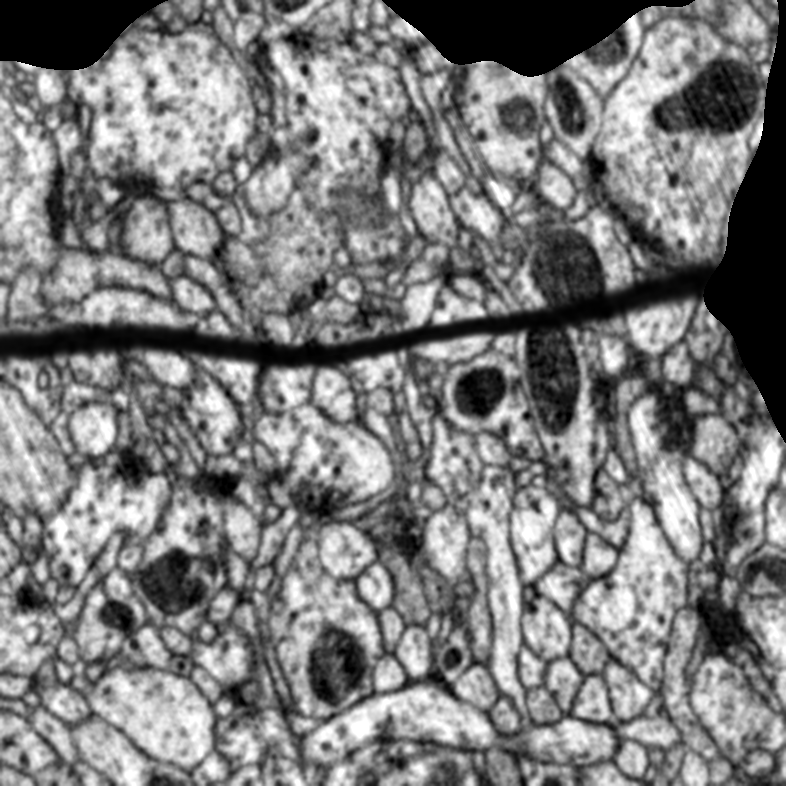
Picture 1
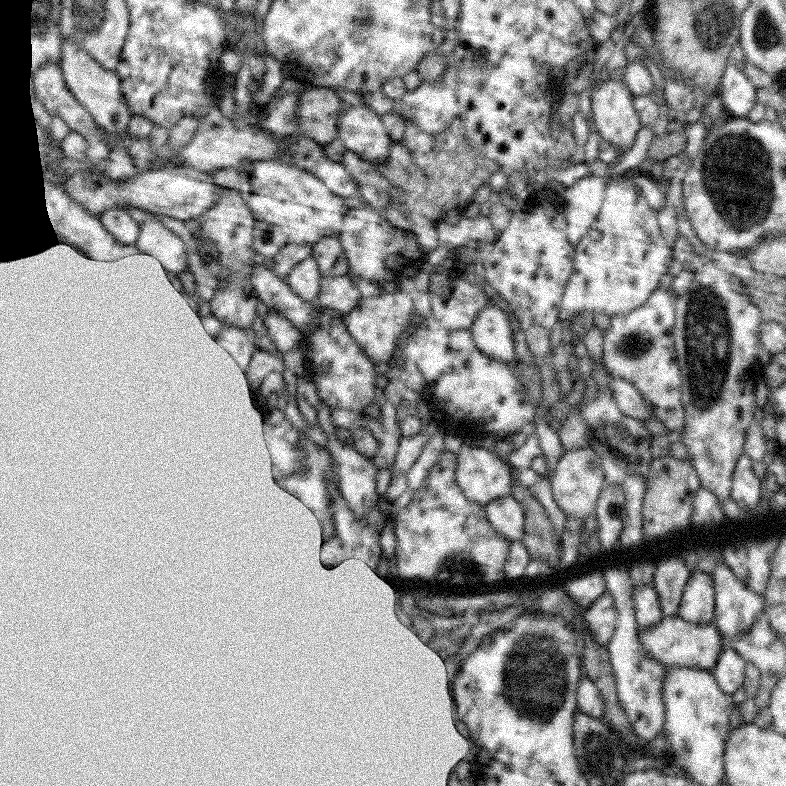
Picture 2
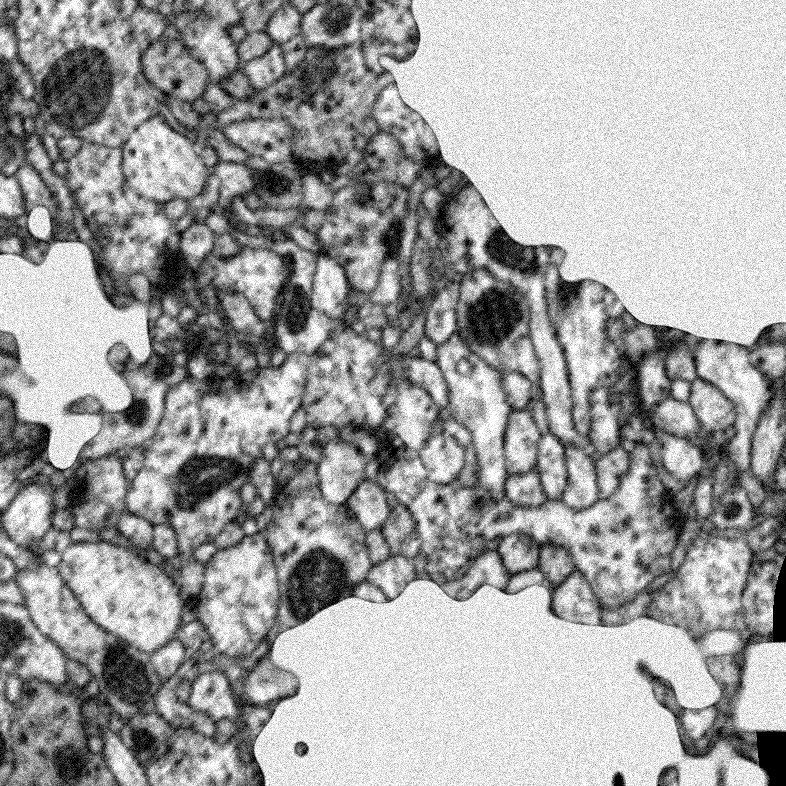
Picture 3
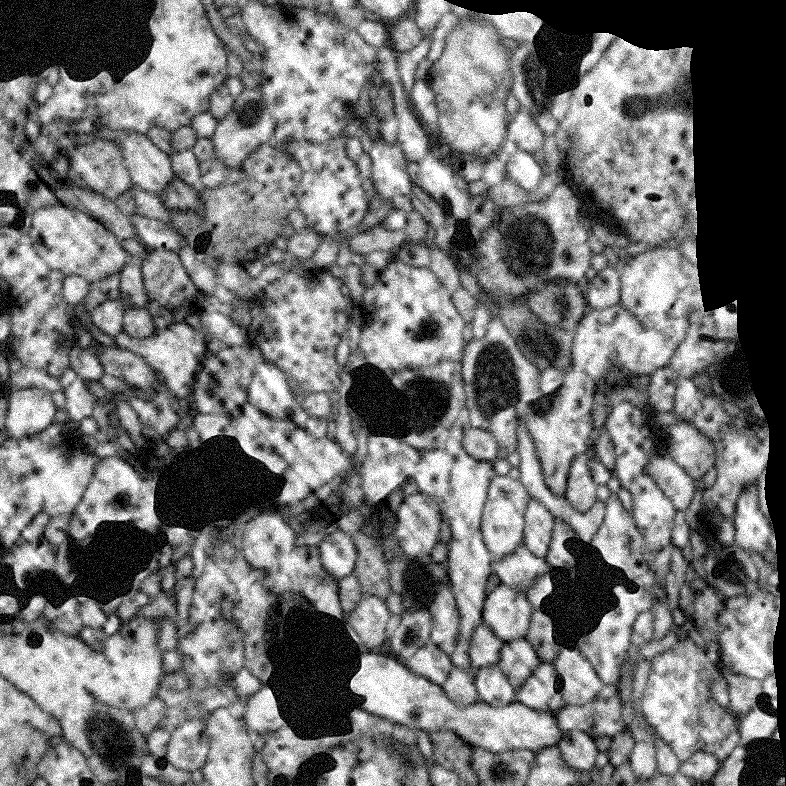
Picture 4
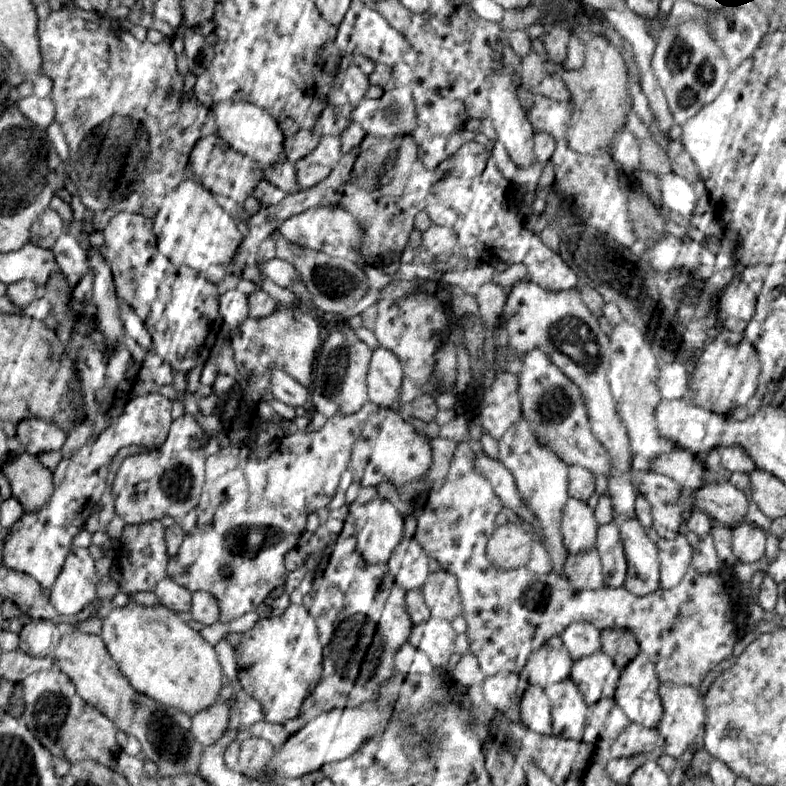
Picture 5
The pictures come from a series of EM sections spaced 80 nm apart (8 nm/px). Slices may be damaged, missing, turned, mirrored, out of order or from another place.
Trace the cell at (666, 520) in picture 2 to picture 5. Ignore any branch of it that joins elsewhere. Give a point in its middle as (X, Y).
(580, 532)

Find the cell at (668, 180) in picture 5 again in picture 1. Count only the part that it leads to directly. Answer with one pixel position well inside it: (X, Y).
(558, 188)

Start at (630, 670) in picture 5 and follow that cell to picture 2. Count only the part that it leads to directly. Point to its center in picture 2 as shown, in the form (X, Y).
(737, 609)

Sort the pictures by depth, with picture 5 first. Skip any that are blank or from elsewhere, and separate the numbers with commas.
5, 3, 4, 1, 2

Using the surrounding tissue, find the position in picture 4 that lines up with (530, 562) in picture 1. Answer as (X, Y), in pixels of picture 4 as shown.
(495, 550)

